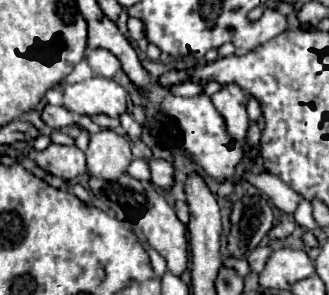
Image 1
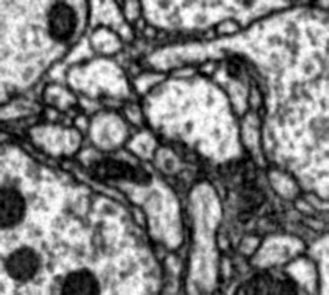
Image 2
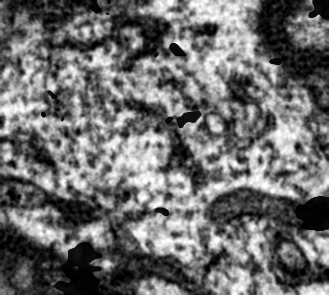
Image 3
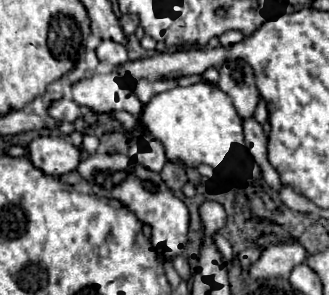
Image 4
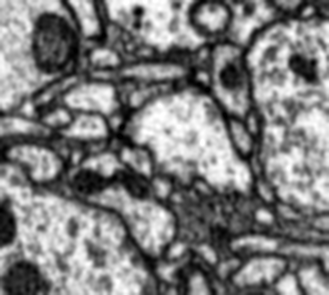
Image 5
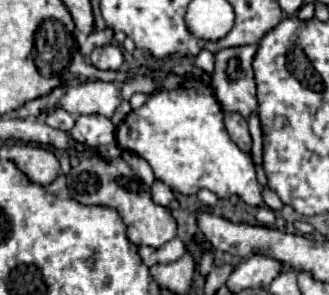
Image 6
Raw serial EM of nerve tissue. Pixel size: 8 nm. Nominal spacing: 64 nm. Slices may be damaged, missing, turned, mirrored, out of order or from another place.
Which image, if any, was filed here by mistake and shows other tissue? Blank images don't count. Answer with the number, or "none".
3

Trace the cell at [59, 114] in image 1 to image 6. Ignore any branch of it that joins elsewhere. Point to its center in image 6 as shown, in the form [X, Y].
[59, 119]

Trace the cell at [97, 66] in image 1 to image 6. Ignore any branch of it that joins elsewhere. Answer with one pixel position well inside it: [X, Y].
[109, 57]

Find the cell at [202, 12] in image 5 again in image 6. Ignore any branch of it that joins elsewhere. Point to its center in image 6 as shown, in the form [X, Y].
[210, 17]

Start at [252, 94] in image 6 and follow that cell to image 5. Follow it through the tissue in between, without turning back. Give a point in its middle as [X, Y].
[230, 83]

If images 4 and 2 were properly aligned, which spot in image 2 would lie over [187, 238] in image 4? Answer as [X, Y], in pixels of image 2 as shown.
[180, 229]

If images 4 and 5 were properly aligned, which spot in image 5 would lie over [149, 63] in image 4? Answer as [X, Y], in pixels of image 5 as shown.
[139, 68]

